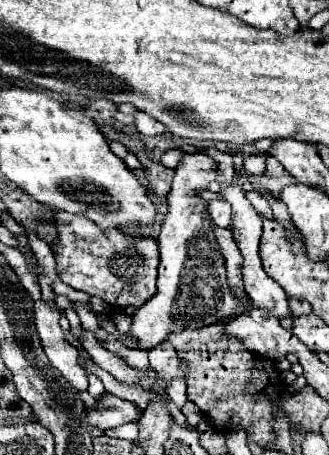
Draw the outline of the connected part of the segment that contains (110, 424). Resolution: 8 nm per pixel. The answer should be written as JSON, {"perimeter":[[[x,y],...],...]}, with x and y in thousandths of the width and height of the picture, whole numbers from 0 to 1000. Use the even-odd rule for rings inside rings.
{"perimeter":[[[319,866],[307,879],[295,879],[295,897],[271,901],[271,927],[277,936],[295,936],[307,945],[331,945],[350,936],[374,936],[386,927],[410,927],[435,914],[435,901],[392,884],[368,879],[343,866]]]}

